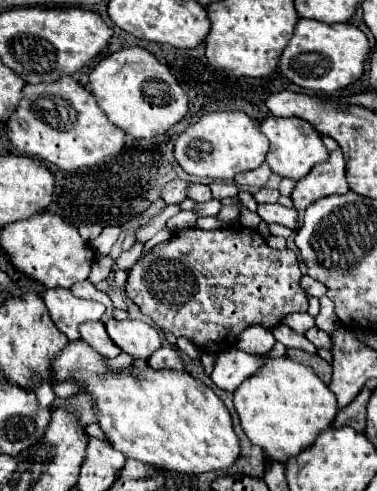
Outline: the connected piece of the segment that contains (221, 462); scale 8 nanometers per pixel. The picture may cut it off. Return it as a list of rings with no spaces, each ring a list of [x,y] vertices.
[[[83,340],[69,342],[63,354],[53,362],[53,378],[55,380],[69,380],[75,378],[85,392],[91,392],[95,398],[97,408],[97,422],[101,424],[103,432],[111,446],[125,454],[125,458],[135,458],[147,466],[157,470],[171,470],[181,474],[201,474],[201,472],[215,472],[229,468],[241,454],[239,438],[233,430],[231,414],[225,404],[215,396],[215,392],[193,378],[189,372],[173,372],[173,370],[153,370],[147,366],[147,374],[141,378],[129,372],[113,372],[105,366],[105,360],[97,358],[95,350],[87,346]]]

